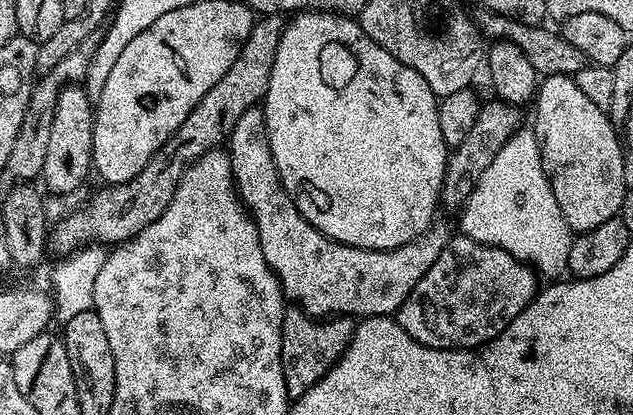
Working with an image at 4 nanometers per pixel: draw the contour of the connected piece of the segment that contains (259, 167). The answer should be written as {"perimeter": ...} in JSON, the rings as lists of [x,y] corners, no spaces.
{"perimeter":[[[255,105],[240,113],[240,121],[236,121],[228,136],[228,154],[238,196],[254,220],[260,249],[264,249],[264,259],[274,270],[283,296],[315,319],[339,315],[393,316],[408,293],[416,289],[420,277],[436,265],[436,257],[444,253],[444,245],[456,234],[455,224],[453,227],[450,223],[435,221],[412,241],[387,251],[369,251],[329,239],[302,216],[284,189],[272,157],[266,113],[261,106]]]}

